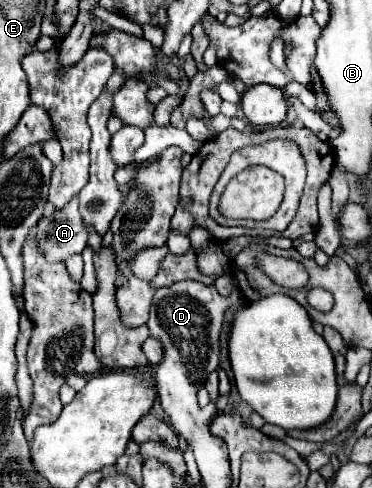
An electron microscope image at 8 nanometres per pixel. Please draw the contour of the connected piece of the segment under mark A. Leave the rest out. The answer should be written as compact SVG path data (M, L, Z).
M113 71L111 79L107 81L107 95L99 95L89 111L87 111L87 123L93 131L93 139L91 139L91 179L89 183L83 187L83 191L79 191L79 195L73 199L73 205L67 205L63 209L57 209L51 217L43 215L39 219L39 225L35 227L35 231L31 233L31 237L39 239L39 249L47 255L47 261L61 261L65 263L67 257L75 255L75 253L83 253L83 249L87 247L87 237L89 237L89 229L93 229L97 235L105 235L109 231L109 223L115 217L119 205L123 203L123 197L117 189L117 183L113 179L115 173L115 163L109 155L109 131L107 131L107 119L111 117L111 95L115 91L119 91L119 87L123 87L123 75L119 75L119 71Z

